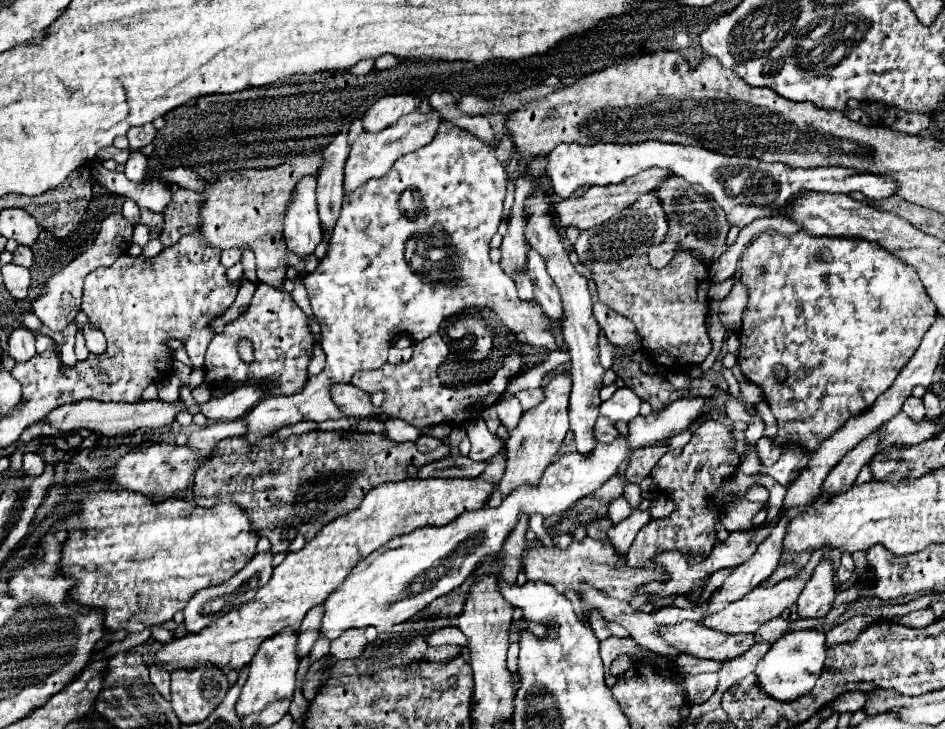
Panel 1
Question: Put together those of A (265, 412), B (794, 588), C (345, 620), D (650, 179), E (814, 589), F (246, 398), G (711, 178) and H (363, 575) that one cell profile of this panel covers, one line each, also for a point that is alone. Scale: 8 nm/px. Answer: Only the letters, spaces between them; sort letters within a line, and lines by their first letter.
A
B
C H
D
E
F
G

